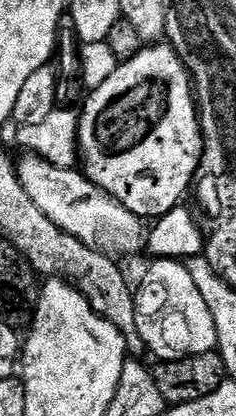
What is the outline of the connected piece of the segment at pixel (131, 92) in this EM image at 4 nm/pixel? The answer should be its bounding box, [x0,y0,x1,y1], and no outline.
[78,45,204,221]

